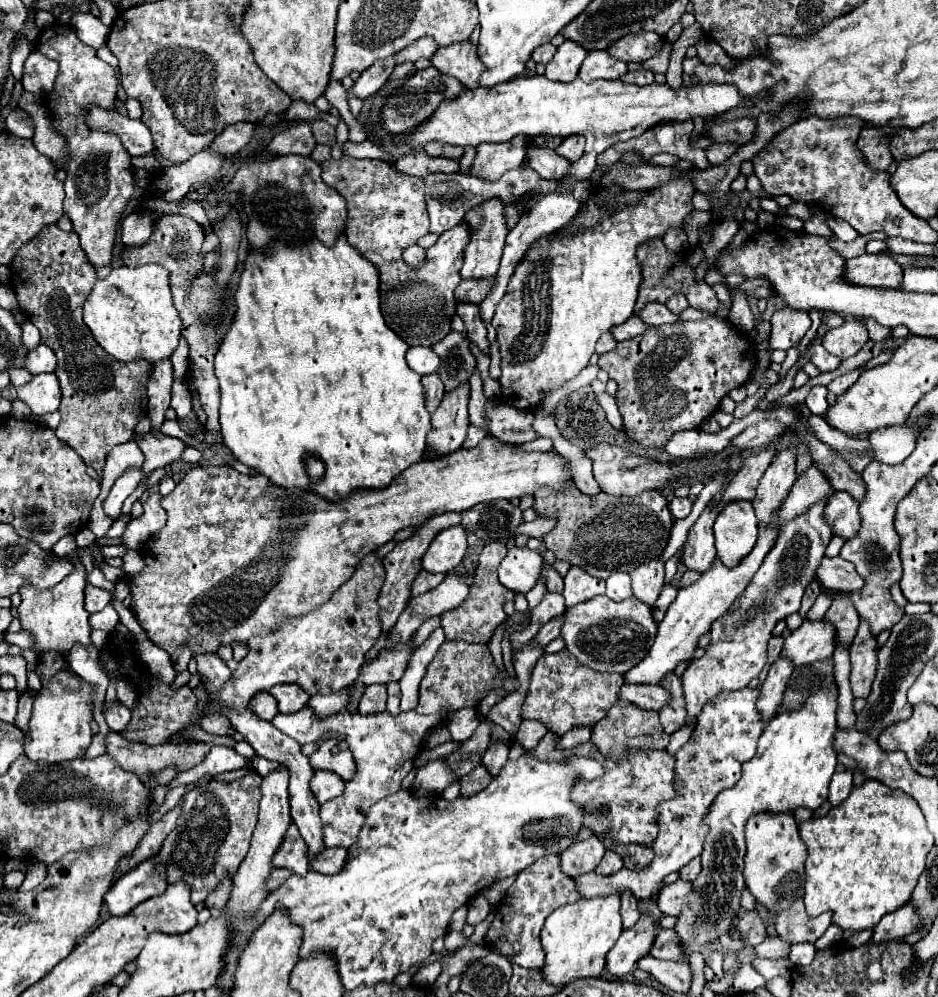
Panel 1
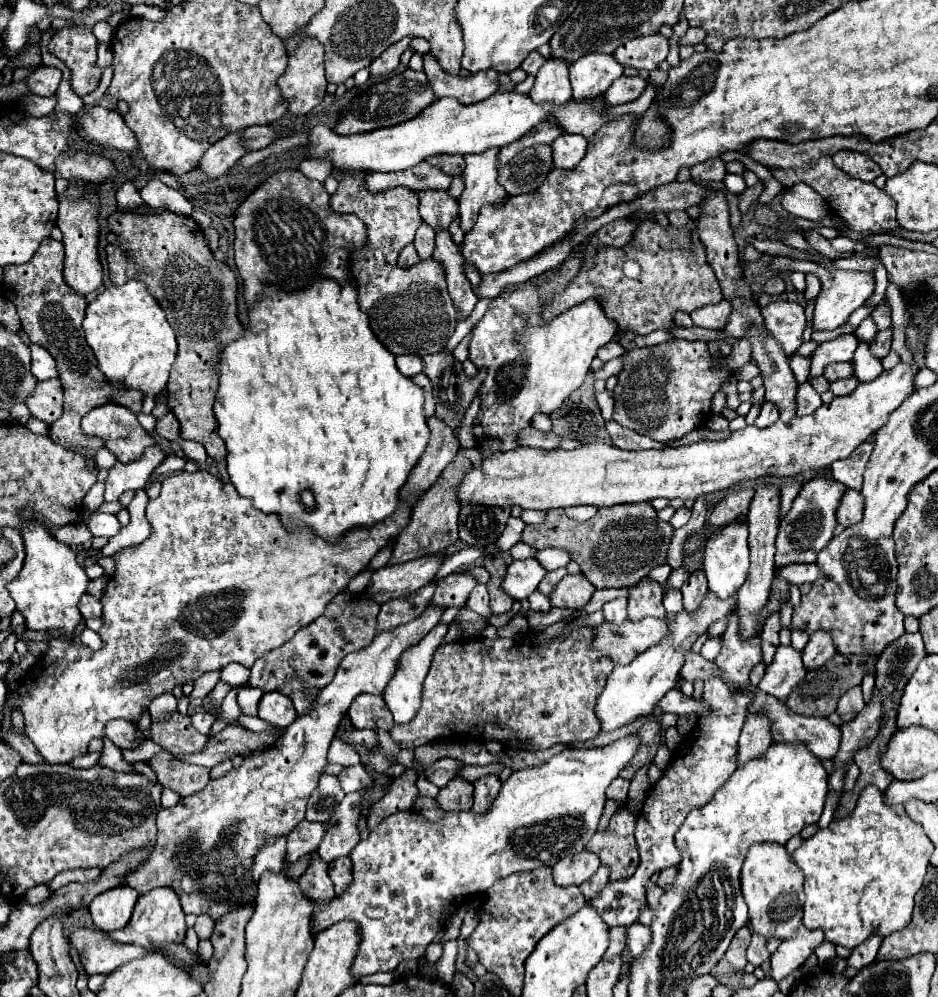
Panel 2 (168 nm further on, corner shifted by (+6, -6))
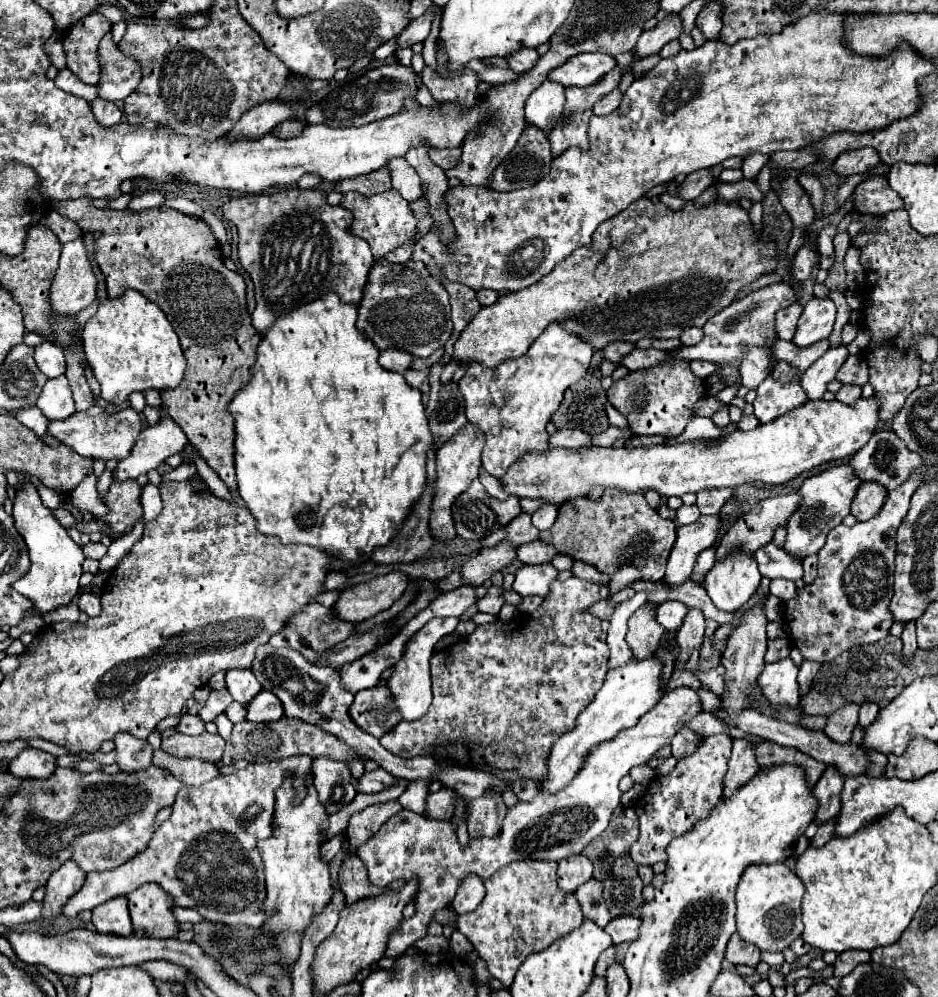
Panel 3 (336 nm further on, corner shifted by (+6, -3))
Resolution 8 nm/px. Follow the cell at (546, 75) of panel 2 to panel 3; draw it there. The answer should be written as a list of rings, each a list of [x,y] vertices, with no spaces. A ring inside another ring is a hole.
[[[545,81],[529,95],[525,103],[525,121],[549,133],[557,125],[557,119],[563,113],[563,105],[565,105],[565,87],[553,81]]]

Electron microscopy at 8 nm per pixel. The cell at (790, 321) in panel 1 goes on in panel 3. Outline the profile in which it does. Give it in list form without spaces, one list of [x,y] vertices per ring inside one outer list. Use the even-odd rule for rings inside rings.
[[[799,303],[789,305],[789,309],[779,309],[777,311],[775,325],[777,325],[777,337],[779,339],[785,339],[785,341],[793,339],[793,333],[797,329],[797,321],[801,317],[801,311],[803,311],[803,305],[799,305]]]

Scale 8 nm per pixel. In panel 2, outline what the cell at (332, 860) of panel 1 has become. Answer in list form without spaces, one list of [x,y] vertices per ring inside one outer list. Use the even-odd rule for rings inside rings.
[[[343,856],[343,858],[329,862],[329,878],[335,884],[337,894],[345,892],[345,888],[349,886],[349,880],[351,880],[351,860],[349,860],[349,856]]]

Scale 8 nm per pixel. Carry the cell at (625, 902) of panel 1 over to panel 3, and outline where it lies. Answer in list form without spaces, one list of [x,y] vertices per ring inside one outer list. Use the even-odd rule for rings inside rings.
[[[611,945],[609,949],[605,949],[601,953],[601,957],[597,959],[597,965],[595,965],[595,975],[605,977],[605,971],[609,965],[613,965],[613,961],[615,961],[615,945]]]

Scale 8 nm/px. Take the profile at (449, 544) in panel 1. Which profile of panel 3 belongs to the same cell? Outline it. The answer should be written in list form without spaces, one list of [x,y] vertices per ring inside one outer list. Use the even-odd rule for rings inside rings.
[[[401,571],[379,575],[367,583],[347,587],[331,607],[331,613],[347,623],[361,623],[387,611],[409,585],[409,577]]]

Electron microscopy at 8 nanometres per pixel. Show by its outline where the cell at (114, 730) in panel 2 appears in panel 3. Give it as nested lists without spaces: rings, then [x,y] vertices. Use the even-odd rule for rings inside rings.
[[[121,733],[115,741],[115,753],[117,753],[117,765],[123,773],[137,773],[151,765],[153,749],[147,741],[141,741],[137,737],[129,737],[127,733]]]

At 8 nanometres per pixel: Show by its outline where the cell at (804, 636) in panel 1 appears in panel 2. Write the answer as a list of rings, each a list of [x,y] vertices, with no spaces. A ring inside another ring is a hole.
[[[779,646],[773,664],[765,670],[757,688],[783,702],[785,696],[789,696],[789,692],[805,678],[805,674],[807,666],[803,664],[801,652],[793,646]]]

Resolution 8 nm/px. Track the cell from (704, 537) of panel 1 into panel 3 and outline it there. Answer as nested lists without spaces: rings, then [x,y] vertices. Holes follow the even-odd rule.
[[[689,609],[679,633],[677,633],[677,645],[679,645],[679,657],[675,661],[675,669],[685,669],[685,663],[689,661],[691,653],[701,645],[705,633],[705,617],[699,609]]]

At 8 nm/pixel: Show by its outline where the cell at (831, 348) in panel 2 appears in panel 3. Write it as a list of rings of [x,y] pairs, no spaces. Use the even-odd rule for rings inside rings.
[[[841,345],[837,349],[829,349],[821,359],[817,359],[803,375],[801,375],[801,387],[807,393],[809,399],[821,399],[827,391],[827,385],[835,379],[839,367],[847,359],[847,347]]]

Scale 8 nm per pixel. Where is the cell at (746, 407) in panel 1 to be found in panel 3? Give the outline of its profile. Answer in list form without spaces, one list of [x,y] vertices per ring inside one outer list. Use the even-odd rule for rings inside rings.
[[[703,397],[703,399],[699,399],[699,401],[693,405],[691,415],[711,417],[711,415],[713,415],[713,411],[717,411],[719,407],[725,407],[725,405],[723,405],[723,403],[719,403],[719,401],[715,401],[713,397]]]

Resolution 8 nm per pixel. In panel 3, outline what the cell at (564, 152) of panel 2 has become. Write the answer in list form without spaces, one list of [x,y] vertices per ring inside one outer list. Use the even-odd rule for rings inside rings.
[[[587,109],[583,113],[569,113],[563,123],[555,125],[555,129],[547,135],[553,157],[561,155],[569,147],[581,147],[581,149],[589,147],[587,129],[589,129],[591,115],[593,115],[591,109]]]

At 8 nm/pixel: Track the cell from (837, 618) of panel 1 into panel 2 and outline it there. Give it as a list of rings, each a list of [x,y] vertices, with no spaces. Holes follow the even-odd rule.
[[[817,630],[811,634],[803,650],[803,662],[807,668],[817,668],[817,666],[823,666],[835,654],[837,650],[833,644],[833,636],[827,630]]]

